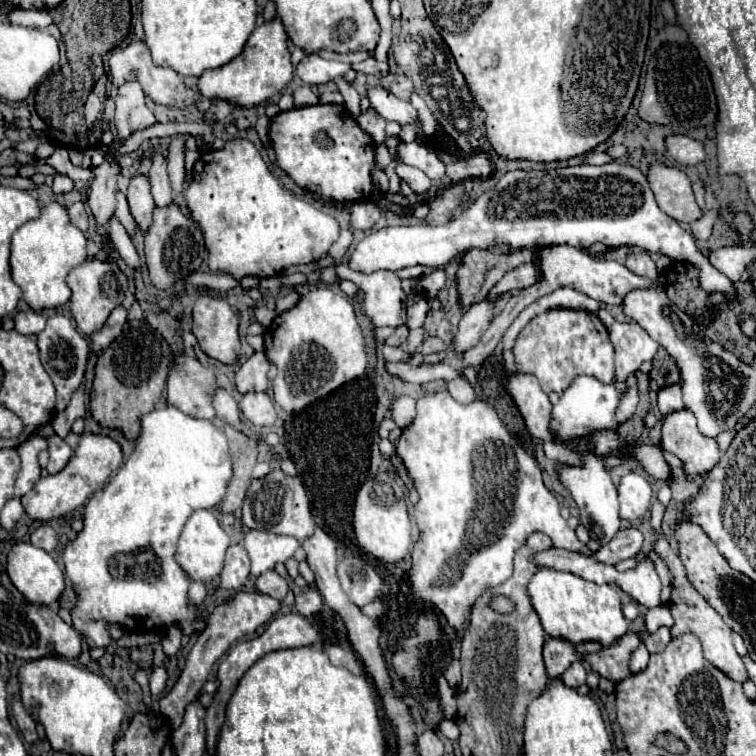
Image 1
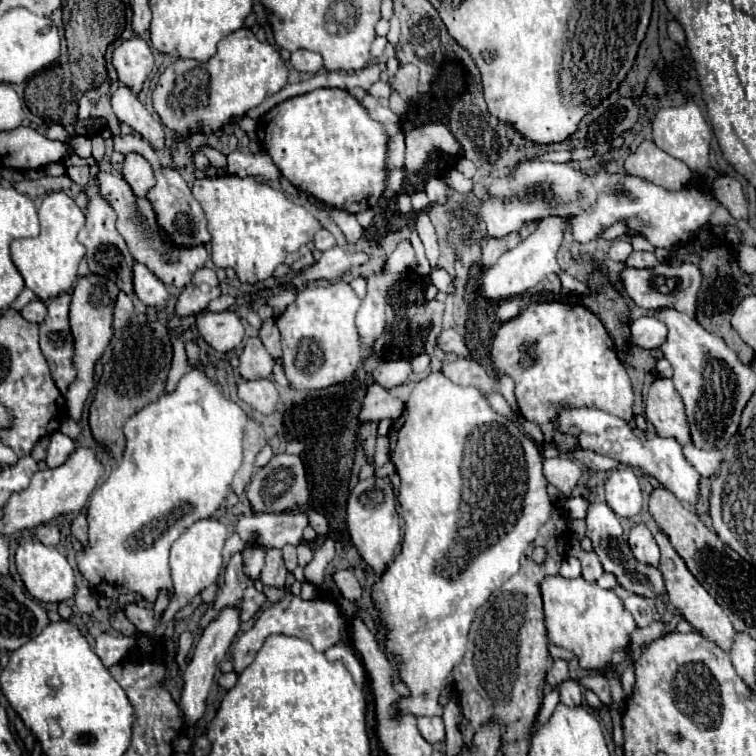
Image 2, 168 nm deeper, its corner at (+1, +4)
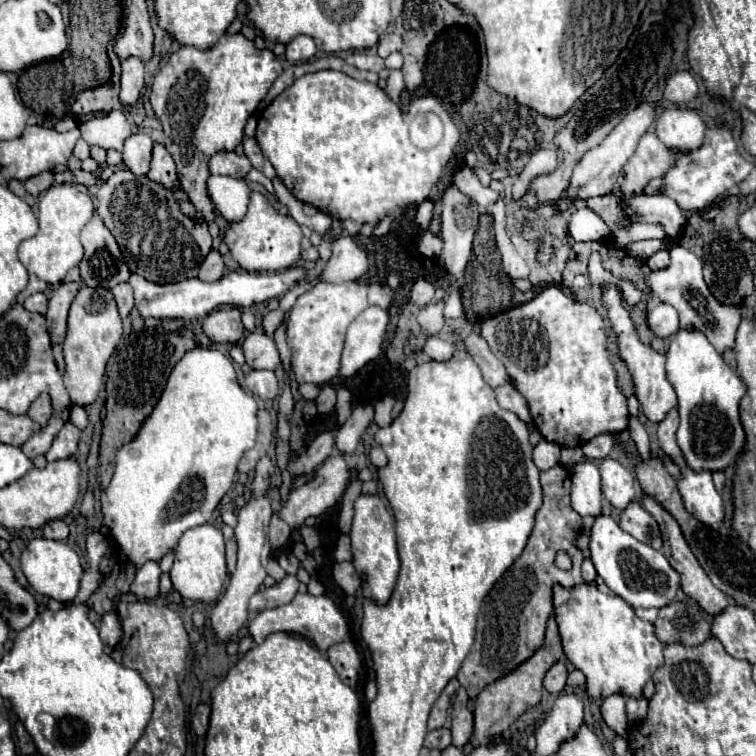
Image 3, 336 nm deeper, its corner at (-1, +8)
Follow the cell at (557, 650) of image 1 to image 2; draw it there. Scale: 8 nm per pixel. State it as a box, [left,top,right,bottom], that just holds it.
[546,659,568,687]

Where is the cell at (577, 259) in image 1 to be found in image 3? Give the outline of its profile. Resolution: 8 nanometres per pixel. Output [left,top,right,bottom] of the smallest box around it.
[646,247,740,351]

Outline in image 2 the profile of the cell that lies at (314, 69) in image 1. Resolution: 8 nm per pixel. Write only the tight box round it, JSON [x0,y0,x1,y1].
[290,49,322,73]

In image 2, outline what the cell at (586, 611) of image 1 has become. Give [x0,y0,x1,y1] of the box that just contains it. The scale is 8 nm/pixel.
[540,575,636,669]

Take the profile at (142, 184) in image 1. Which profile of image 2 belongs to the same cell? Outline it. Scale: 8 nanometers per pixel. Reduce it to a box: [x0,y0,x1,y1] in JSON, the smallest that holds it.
[122,153,154,197]

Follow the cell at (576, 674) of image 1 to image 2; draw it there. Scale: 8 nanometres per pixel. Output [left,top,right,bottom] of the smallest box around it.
[558,679,582,707]

